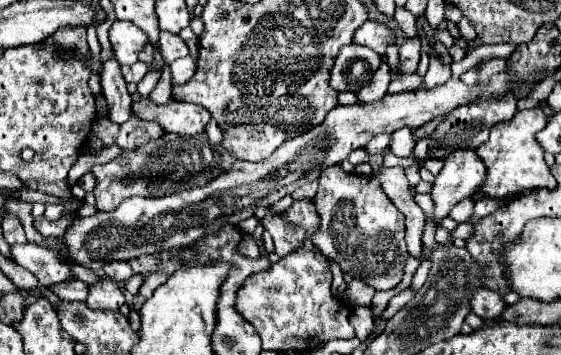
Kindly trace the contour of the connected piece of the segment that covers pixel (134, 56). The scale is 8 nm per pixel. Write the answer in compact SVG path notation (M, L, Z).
M116 21L110 27L110 43L120 65L132 65L138 61L138 55L149 39L132 21Z

